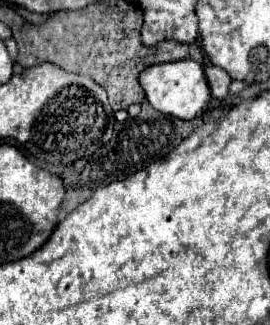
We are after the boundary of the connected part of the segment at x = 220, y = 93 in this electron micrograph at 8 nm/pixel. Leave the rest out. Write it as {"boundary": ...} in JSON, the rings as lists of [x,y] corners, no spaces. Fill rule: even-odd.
{"boundary":[[[205,66],[207,78],[209,78],[209,86],[211,86],[211,94],[219,100],[225,100],[229,96],[229,86],[231,86],[231,76],[227,72],[223,72],[217,66]]]}

